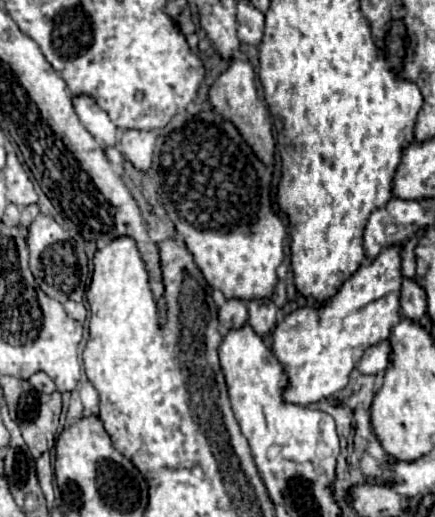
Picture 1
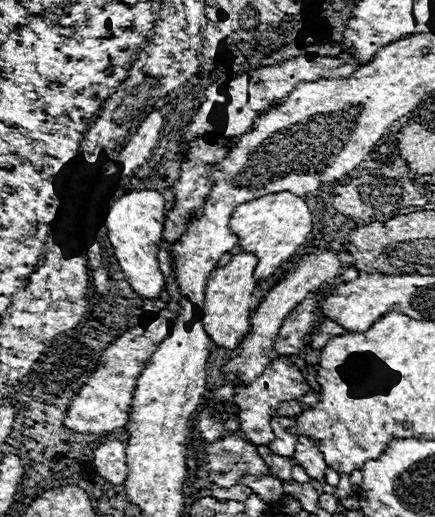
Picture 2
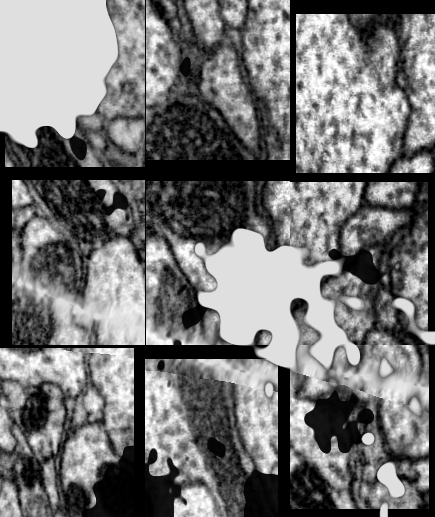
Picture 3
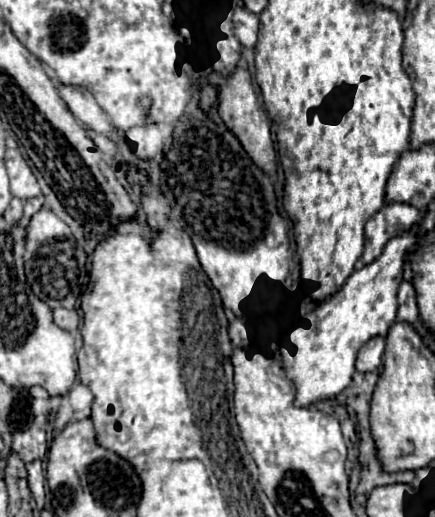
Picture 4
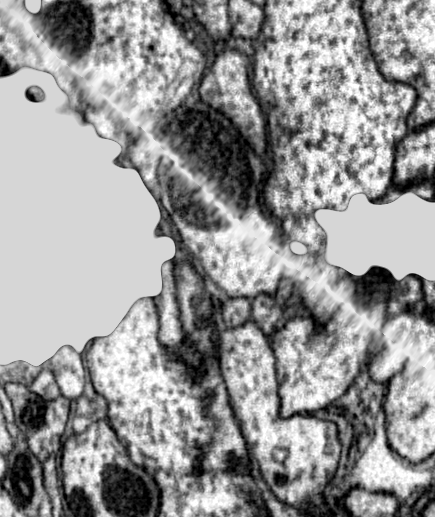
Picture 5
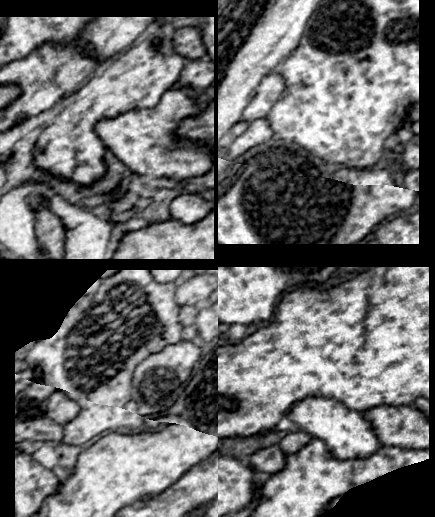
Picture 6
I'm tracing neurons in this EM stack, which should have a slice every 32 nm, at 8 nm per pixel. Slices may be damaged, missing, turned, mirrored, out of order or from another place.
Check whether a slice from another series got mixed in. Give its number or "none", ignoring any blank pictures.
2

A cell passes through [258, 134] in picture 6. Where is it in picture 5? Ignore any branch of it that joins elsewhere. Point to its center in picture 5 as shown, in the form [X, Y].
[144, 152]

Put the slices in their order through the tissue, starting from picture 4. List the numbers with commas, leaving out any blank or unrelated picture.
4, 3, 1, 5, 6

